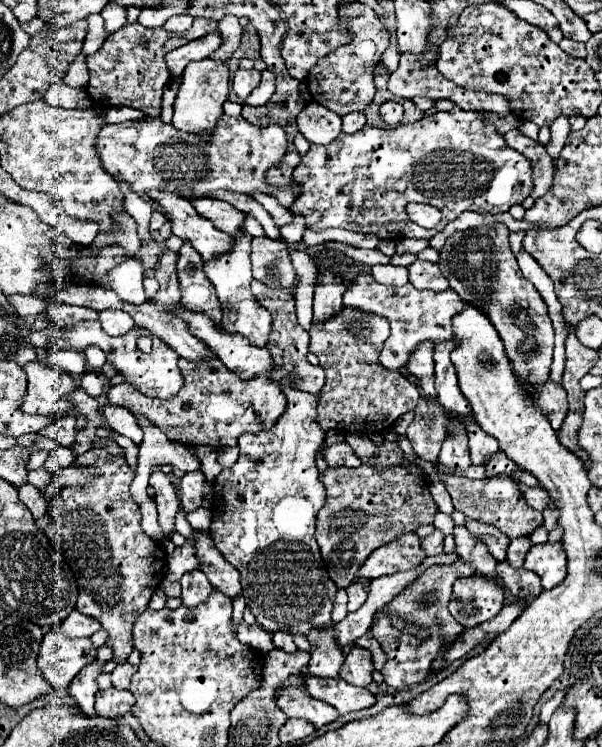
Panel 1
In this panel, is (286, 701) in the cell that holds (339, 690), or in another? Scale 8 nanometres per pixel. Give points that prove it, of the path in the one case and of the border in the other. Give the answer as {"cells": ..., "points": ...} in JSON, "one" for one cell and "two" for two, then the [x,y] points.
{"cells":"two","points":[[301,673],[303,689],[312,698],[317,698],[333,706],[339,712],[339,715]]}

